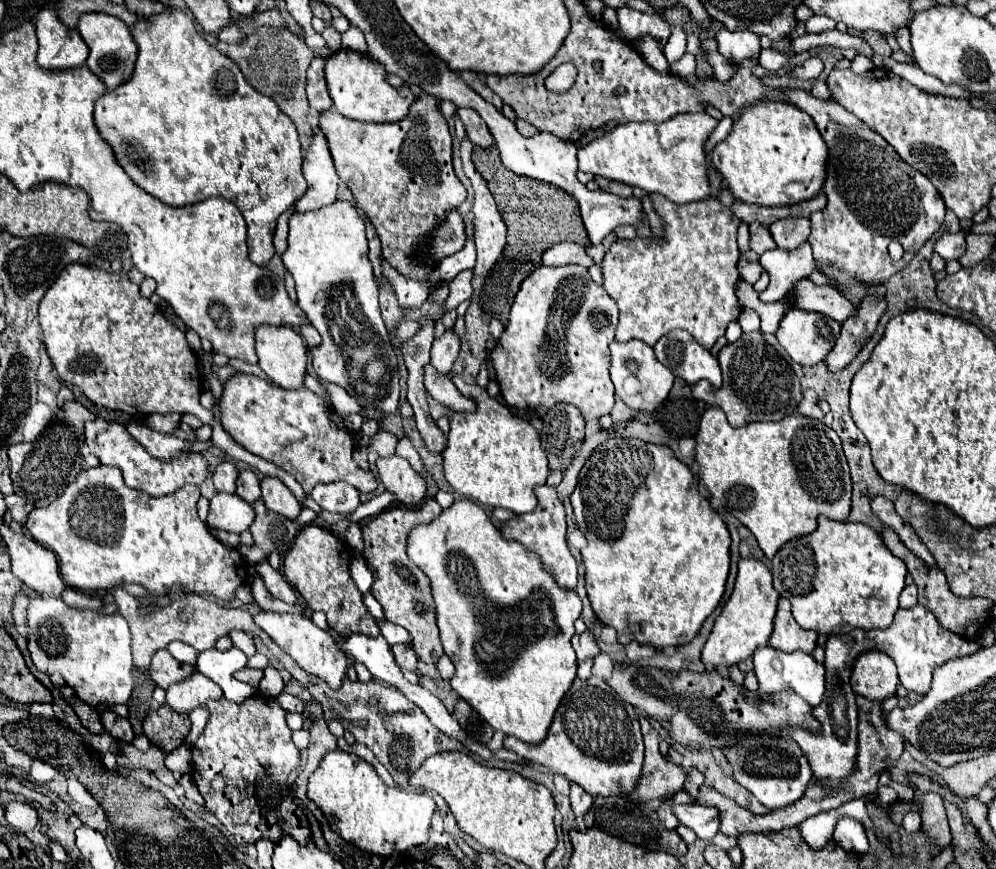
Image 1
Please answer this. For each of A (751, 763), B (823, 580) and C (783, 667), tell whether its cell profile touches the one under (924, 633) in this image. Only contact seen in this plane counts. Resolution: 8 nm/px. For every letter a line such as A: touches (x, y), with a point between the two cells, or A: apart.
A: touches (803, 754)
B: touches (865, 629)
C: touches (825, 685)

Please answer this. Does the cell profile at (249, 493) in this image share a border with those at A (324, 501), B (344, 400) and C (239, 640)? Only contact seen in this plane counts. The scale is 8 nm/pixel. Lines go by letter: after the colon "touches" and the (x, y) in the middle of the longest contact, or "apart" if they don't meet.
A: apart
B: apart
C: apart

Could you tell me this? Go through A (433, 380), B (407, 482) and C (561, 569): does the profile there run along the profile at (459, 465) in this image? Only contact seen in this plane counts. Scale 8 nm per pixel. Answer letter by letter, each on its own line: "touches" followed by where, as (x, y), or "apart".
A: touches (465, 397)
B: apart
C: touches (536, 500)

